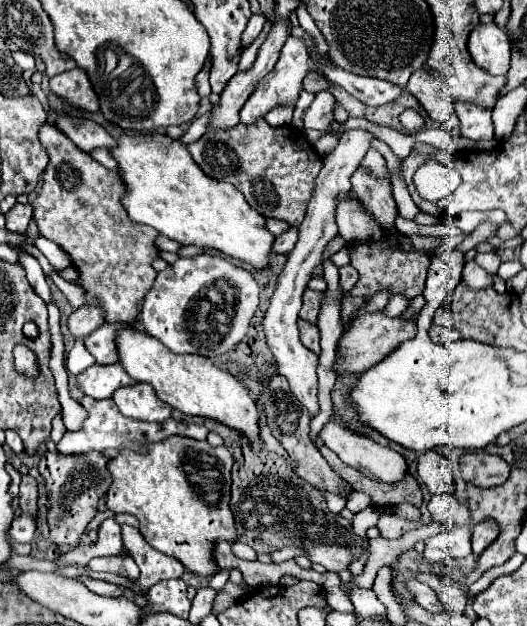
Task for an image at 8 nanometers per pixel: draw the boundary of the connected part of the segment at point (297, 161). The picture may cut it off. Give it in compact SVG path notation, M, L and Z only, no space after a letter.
M260 117L250 125L238 123L230 129L210 129L198 141L190 143L188 151L208 177L232 183L260 215L300 227L322 169L322 161L304 131L294 125L272 127Z

